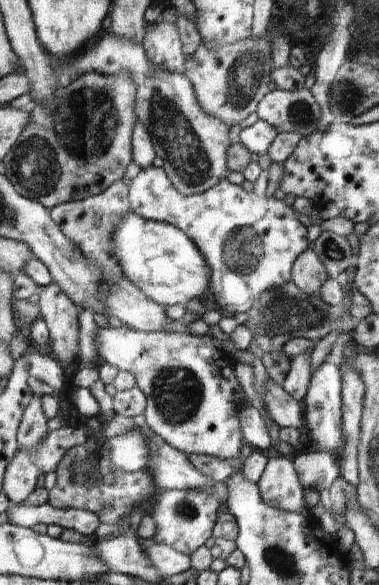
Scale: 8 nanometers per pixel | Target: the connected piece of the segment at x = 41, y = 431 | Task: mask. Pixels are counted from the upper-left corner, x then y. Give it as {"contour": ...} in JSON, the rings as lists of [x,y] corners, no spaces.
{"contour":[[[33,393],[17,430],[16,438],[19,449],[30,450],[37,447],[50,426],[49,420],[45,418],[43,408],[41,408],[41,397]]]}

